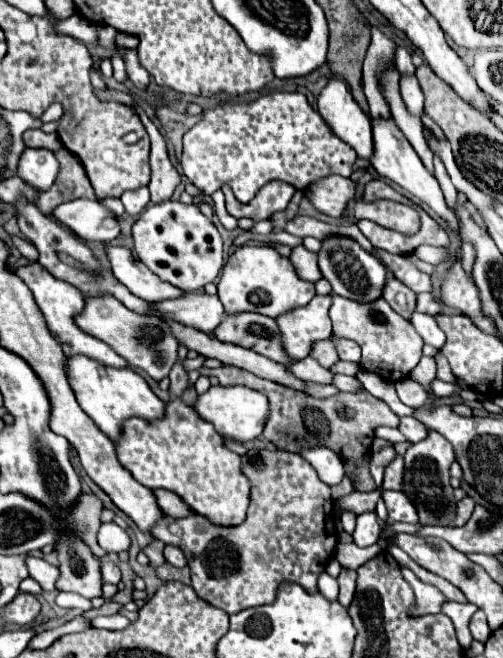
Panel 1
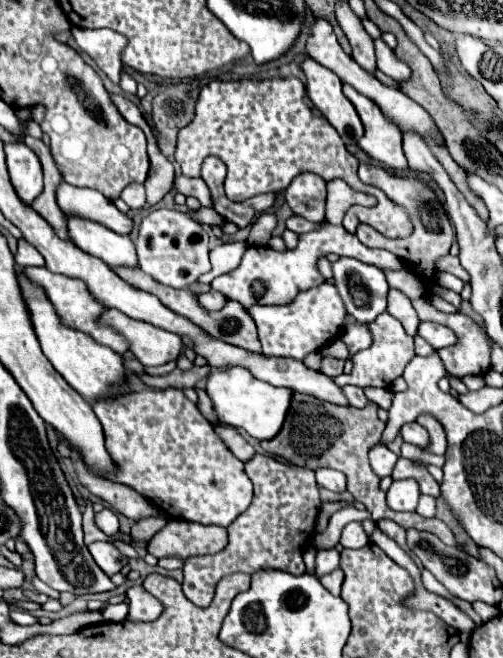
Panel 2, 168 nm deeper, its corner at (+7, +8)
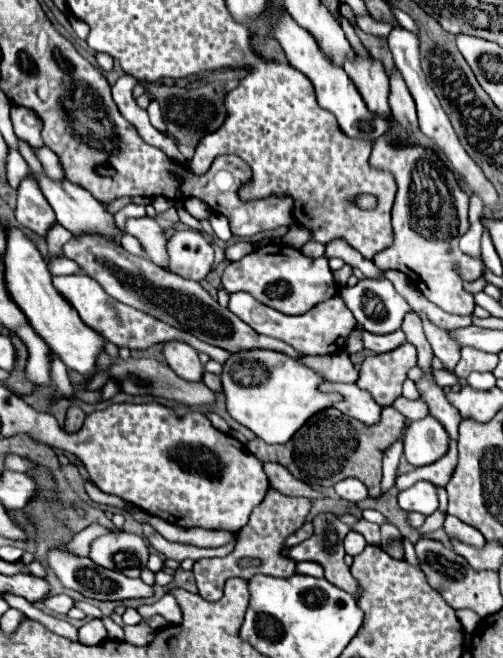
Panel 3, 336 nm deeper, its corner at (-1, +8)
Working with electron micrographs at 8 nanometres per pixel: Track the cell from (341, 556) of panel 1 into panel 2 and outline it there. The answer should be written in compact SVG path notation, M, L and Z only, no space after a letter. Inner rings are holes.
M335 548L333 550L319 550L317 556L315 556L315 570L313 570L313 574L317 578L321 578L323 574L327 574L327 572L331 572L335 568L339 568L339 552Z

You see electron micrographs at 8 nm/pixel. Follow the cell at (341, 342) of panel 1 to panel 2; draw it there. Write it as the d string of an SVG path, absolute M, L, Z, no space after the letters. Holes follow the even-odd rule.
M349 324L347 330L343 332L341 340L347 344L349 354L353 356L355 352L369 348L369 344L371 344L371 332L363 324Z

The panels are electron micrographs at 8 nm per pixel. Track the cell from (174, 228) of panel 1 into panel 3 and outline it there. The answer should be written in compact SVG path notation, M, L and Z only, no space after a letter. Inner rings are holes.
M181 228L167 240L167 270L201 282L213 268L213 248L203 232Z

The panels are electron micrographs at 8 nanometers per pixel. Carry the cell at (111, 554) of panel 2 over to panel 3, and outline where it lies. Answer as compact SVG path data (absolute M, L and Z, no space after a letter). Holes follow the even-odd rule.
M113 532L107 536L99 536L91 544L89 556L95 564L101 564L103 568L121 572L129 578L139 578L141 570L147 566L149 548L141 536Z

